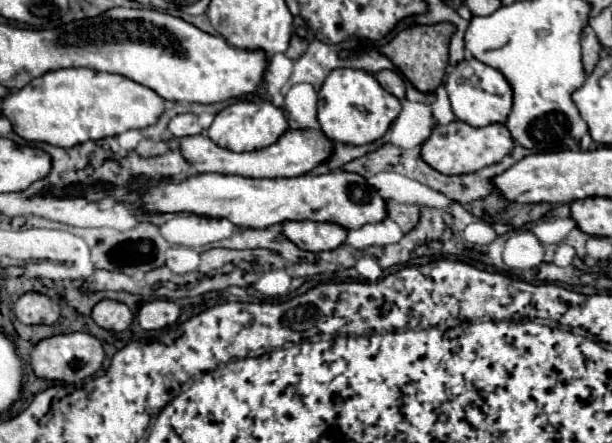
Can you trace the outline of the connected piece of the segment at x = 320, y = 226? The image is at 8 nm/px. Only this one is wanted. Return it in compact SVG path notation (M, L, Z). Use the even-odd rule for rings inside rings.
M285 222L283 234L301 250L325 252L341 246L347 238L347 230L333 222Z

